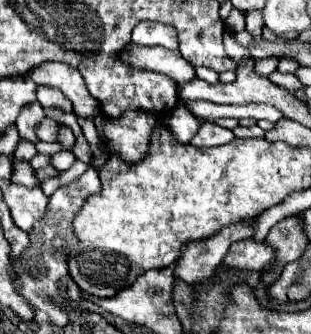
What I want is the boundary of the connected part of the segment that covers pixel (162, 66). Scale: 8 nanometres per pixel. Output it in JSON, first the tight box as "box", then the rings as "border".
{"box":[117,42,195,84],"border":[[[129,42],[127,48],[119,52],[117,58],[123,64],[129,64],[131,68],[165,74],[173,78],[177,84],[189,82],[191,78],[195,78],[195,68],[185,58],[181,58],[179,50],[165,50],[161,46],[141,46],[141,44]]]}

